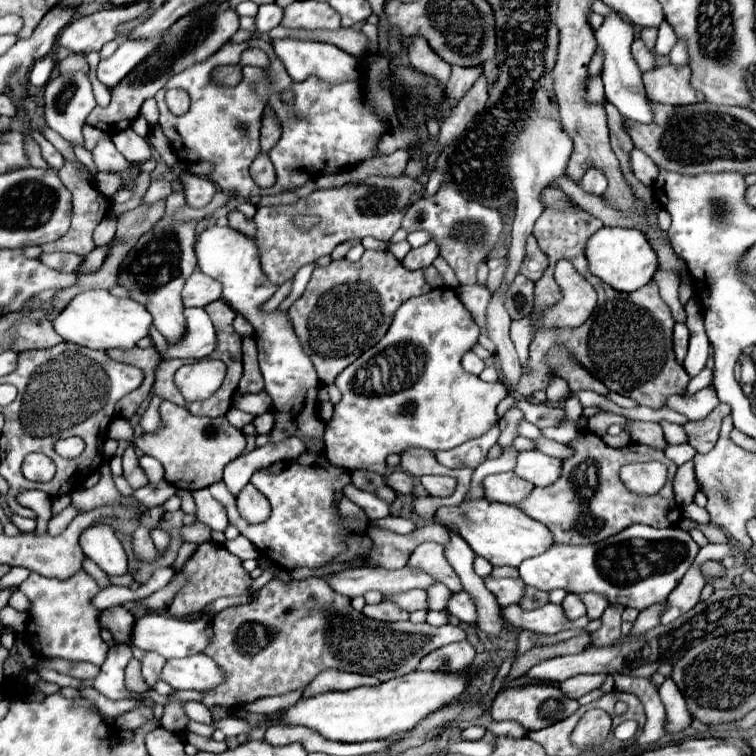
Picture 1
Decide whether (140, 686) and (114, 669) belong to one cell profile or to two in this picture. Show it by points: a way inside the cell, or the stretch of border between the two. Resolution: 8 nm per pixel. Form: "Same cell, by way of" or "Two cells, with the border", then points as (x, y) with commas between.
Two cells, with the border (133, 658), (128, 663), (128, 666), (125, 670), (125, 686), (135, 695)

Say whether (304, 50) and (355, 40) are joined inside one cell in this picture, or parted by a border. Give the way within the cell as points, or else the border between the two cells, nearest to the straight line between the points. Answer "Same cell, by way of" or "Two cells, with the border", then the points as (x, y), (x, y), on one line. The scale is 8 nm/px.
Two cells, with the border (324, 43), (331, 43), (332, 45), (336, 45), (336, 47), (343, 49), (344, 51), (346, 51), (346, 53), (349, 53), (353, 56), (357, 56)

